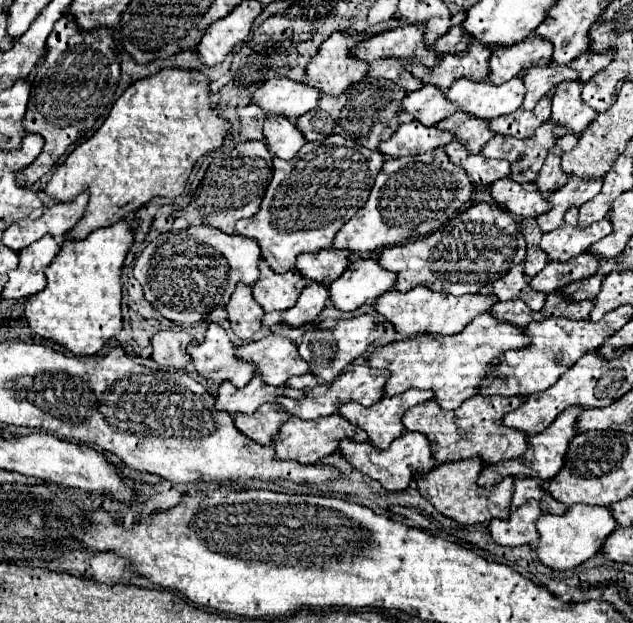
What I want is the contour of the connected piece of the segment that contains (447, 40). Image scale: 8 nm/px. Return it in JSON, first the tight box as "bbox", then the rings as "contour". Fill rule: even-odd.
{"bbox":[434,26,472,54],"contour":[[[452,26],[440,40],[436,40],[434,48],[438,54],[450,54],[450,52],[460,52],[466,50],[466,46],[472,42],[468,34],[462,34],[462,26]]]}

